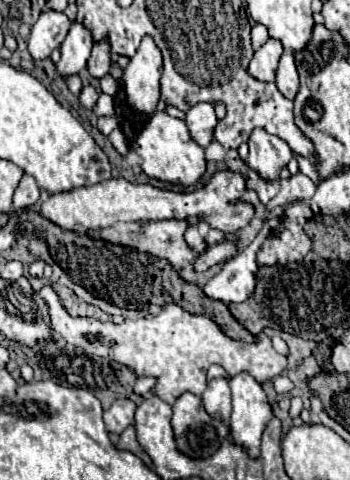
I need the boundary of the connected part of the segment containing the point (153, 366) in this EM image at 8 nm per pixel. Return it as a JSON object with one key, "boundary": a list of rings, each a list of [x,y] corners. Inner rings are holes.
{"boundary":[[[50,284],[40,288],[38,294],[48,306],[50,328],[56,334],[60,334],[68,344],[84,348],[88,354],[122,362],[128,368],[136,370],[136,374],[140,376],[156,376],[156,395],[168,404],[174,404],[182,392],[200,396],[206,390],[206,370],[210,368],[210,364],[220,364],[228,372],[228,376],[248,372],[258,382],[272,380],[286,370],[286,356],[278,354],[272,348],[272,342],[264,332],[258,334],[258,344],[236,342],[230,336],[222,334],[214,320],[202,314],[190,314],[176,304],[166,304],[164,310],[154,318],[138,318],[136,330],[132,324],[118,326],[114,322],[100,322],[96,318],[72,318],[60,304],[60,298]],[[194,334],[198,334],[198,342],[194,340]]]}

